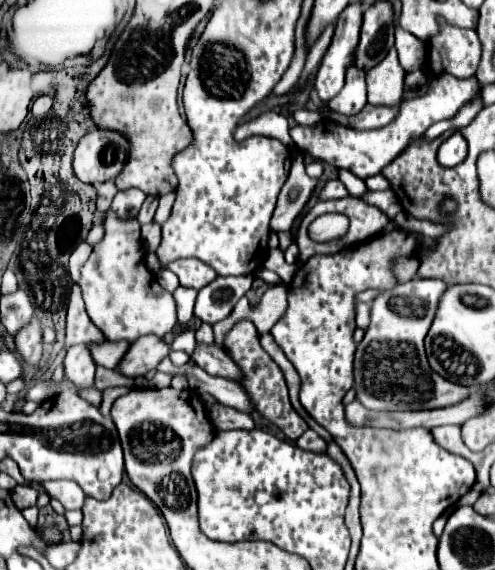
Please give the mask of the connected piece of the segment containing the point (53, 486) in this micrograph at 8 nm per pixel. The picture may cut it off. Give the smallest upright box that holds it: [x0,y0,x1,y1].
[48,480,86,510]

